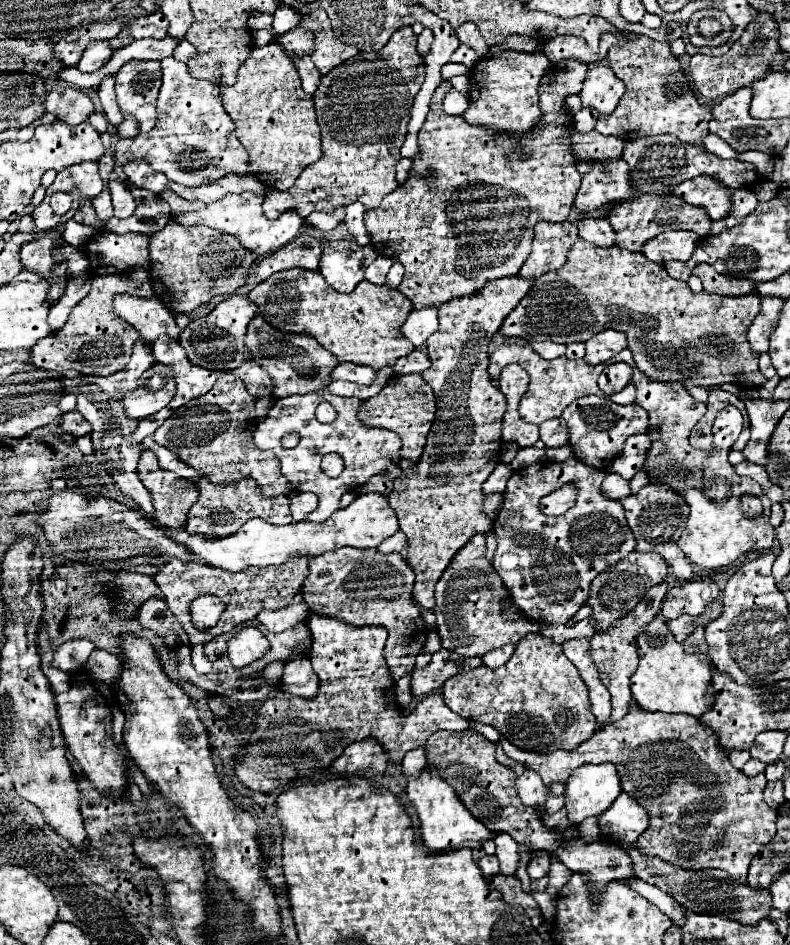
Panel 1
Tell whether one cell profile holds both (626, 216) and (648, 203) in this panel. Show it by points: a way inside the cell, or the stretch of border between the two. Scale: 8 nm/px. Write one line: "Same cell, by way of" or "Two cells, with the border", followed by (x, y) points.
Same cell, by way of (628, 218)

